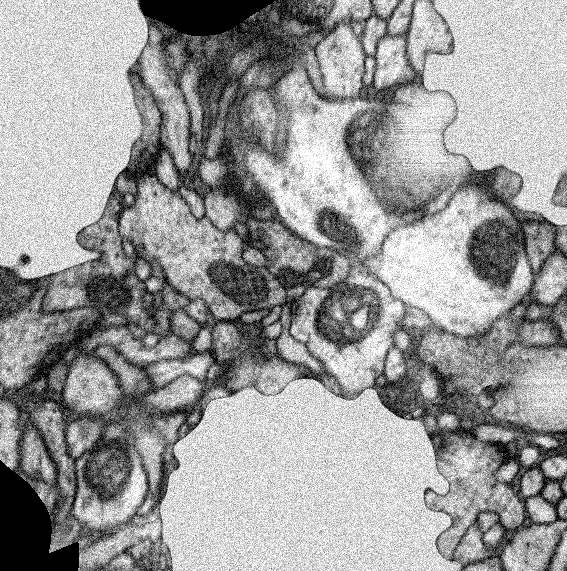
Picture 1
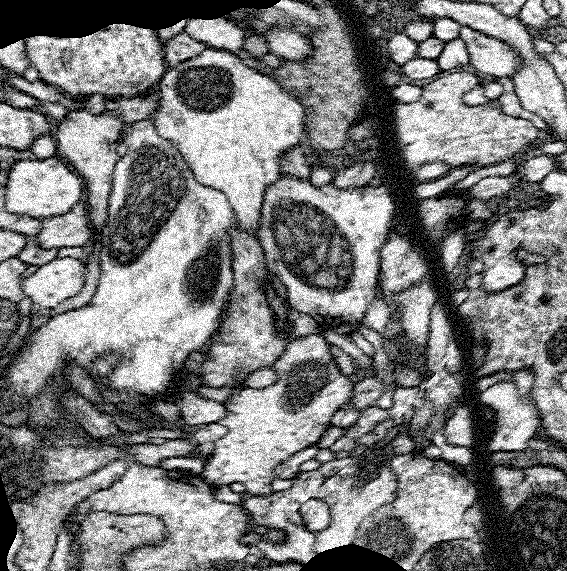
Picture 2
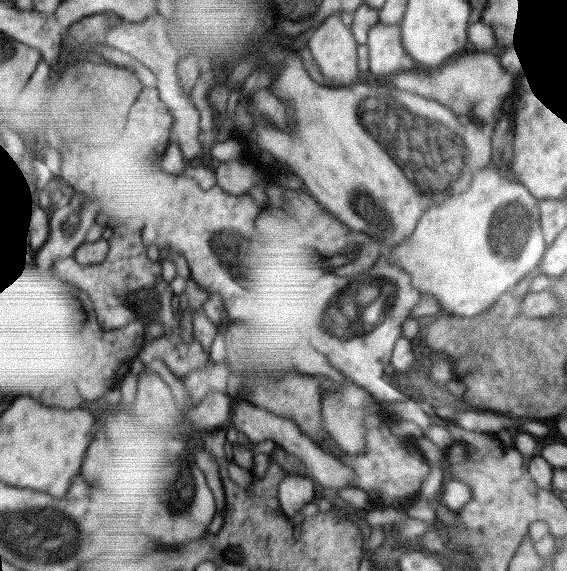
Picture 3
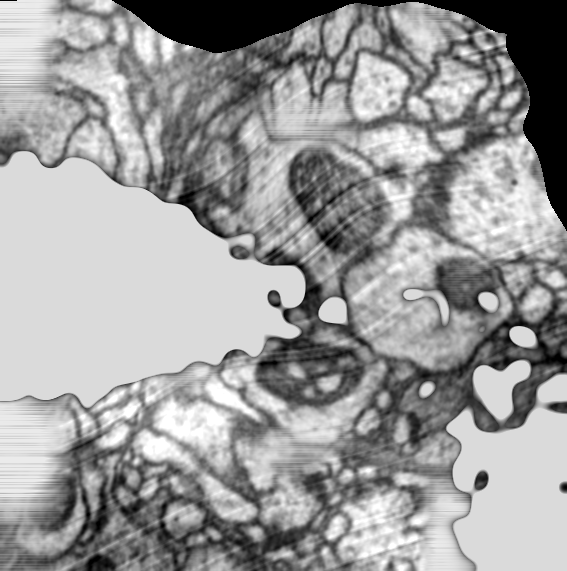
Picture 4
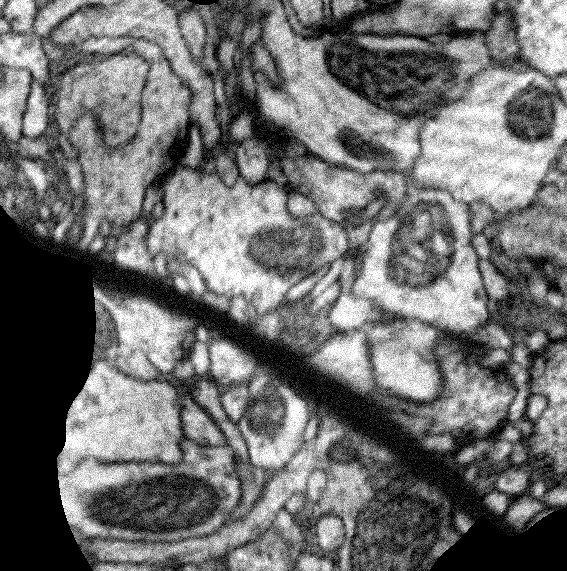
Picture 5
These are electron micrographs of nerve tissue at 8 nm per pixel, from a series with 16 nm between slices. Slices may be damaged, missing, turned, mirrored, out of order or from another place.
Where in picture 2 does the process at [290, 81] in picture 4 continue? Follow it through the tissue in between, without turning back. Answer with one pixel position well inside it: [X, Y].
[56, 280]

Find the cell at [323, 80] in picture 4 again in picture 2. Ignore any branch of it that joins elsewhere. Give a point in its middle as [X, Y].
[31, 254]

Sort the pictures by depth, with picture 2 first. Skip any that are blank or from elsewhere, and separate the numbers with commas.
2, 5, 3, 1, 4

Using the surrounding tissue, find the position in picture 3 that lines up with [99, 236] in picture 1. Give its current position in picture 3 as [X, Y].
[124, 256]

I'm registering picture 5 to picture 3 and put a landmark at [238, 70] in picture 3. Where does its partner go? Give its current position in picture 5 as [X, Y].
[235, 19]

